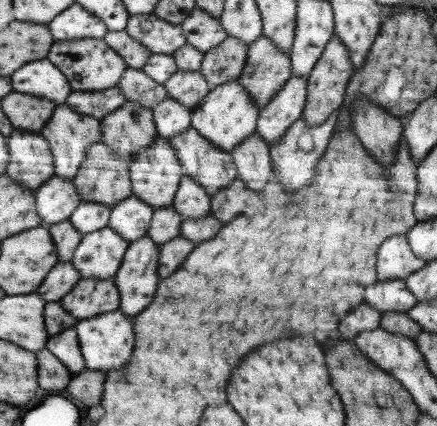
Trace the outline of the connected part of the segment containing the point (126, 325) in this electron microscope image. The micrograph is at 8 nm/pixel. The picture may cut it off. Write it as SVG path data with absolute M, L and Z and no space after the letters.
M113 310L105 314L97 314L93 318L87 320L79 320L74 326L85 366L89 370L101 370L106 374L110 374L109 370L119 370L123 368L133 352L133 330L131 330L132 318L126 316L121 310Z

